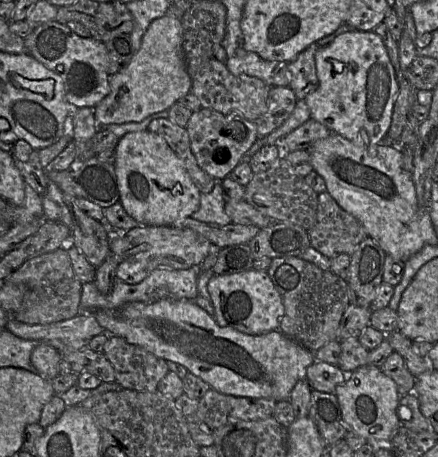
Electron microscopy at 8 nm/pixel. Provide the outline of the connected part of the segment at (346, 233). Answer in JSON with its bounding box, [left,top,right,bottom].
[307,191,368,258]

